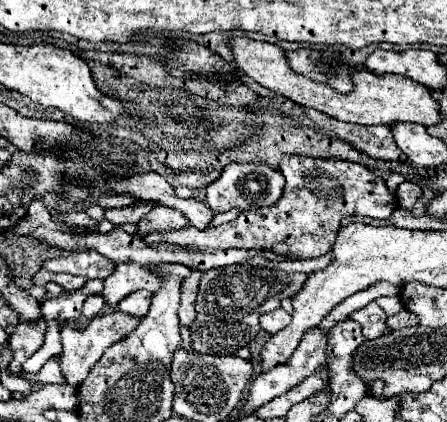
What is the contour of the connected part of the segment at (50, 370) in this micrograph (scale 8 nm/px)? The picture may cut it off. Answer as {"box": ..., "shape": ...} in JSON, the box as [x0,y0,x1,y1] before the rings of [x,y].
{"box":[20,358,66,384],"shape":[[[50,358],[36,374],[26,374],[26,372],[22,372],[20,374],[22,378],[26,378],[26,380],[34,380],[34,382],[42,382],[42,384],[66,384],[64,382],[64,378],[62,378],[62,374],[60,374],[60,366],[58,366],[58,362],[54,360],[54,358]]]}

